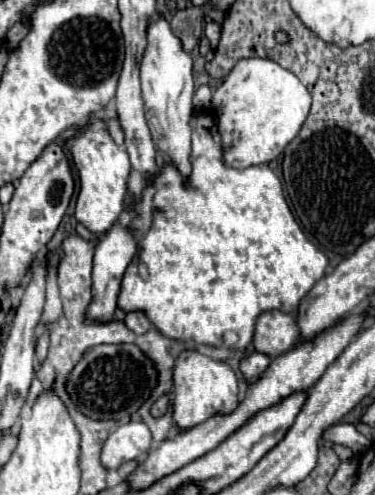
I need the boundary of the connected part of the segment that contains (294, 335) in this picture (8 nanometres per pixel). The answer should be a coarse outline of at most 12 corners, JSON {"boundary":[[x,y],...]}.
{"boundary":[[265,312],[253,346],[271,358],[301,342],[297,316]]}

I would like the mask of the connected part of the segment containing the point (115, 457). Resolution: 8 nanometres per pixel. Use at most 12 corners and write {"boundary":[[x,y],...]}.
{"boundary":[[143,422],[119,424],[103,444],[101,464],[121,464],[149,452]]}

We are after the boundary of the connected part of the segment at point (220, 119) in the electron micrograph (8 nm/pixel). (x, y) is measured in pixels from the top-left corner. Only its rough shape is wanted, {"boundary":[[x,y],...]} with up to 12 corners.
{"boundary":[[245,58],[211,104],[223,162],[275,160],[311,92],[275,60]]}

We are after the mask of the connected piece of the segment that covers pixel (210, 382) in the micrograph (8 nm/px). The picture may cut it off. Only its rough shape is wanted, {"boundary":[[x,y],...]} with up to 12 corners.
{"boundary":[[195,350],[175,362],[173,420],[189,430],[239,406],[225,362]]}

